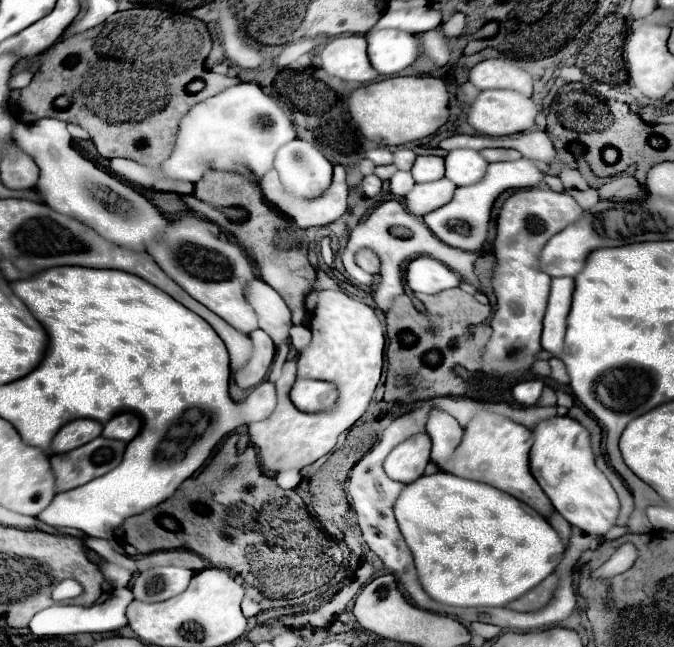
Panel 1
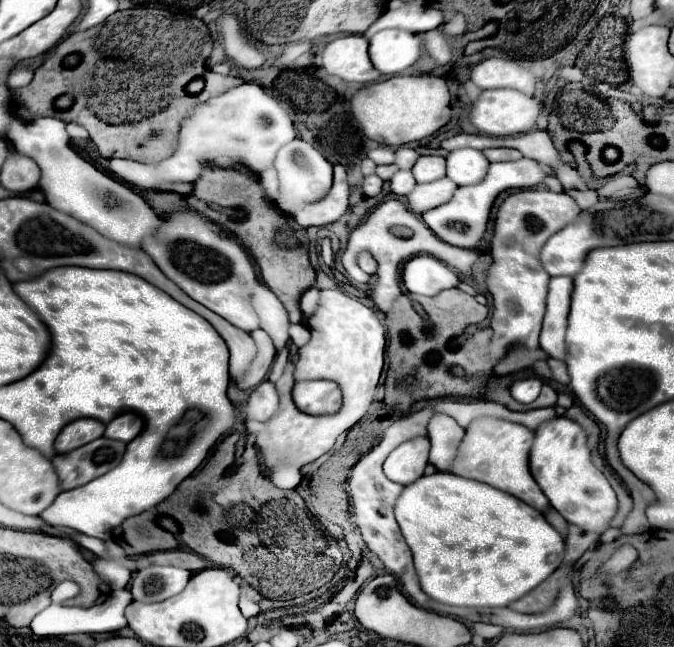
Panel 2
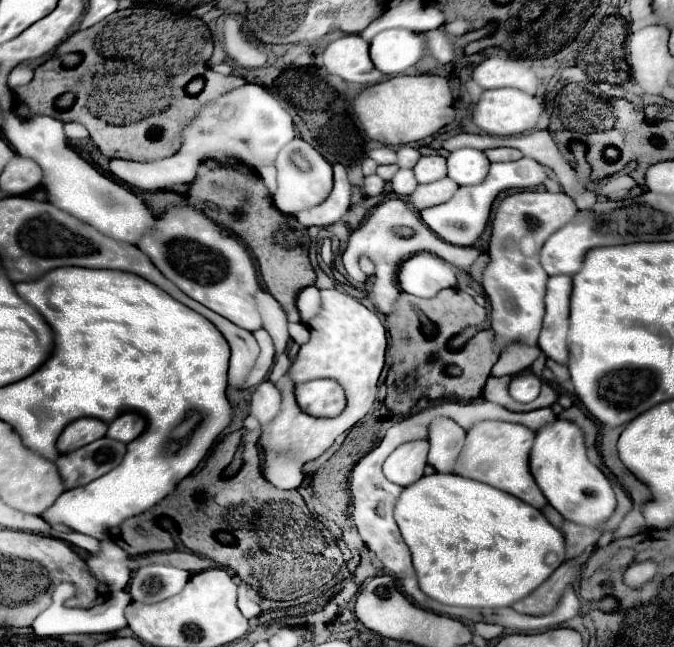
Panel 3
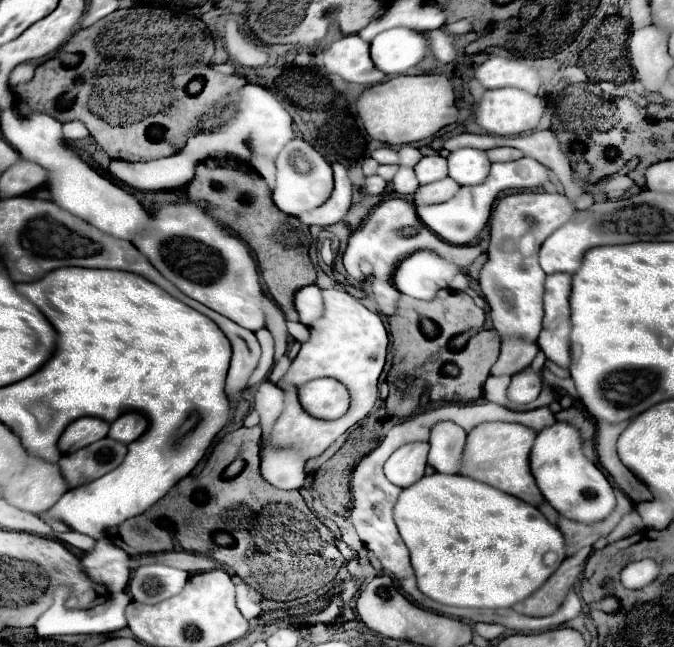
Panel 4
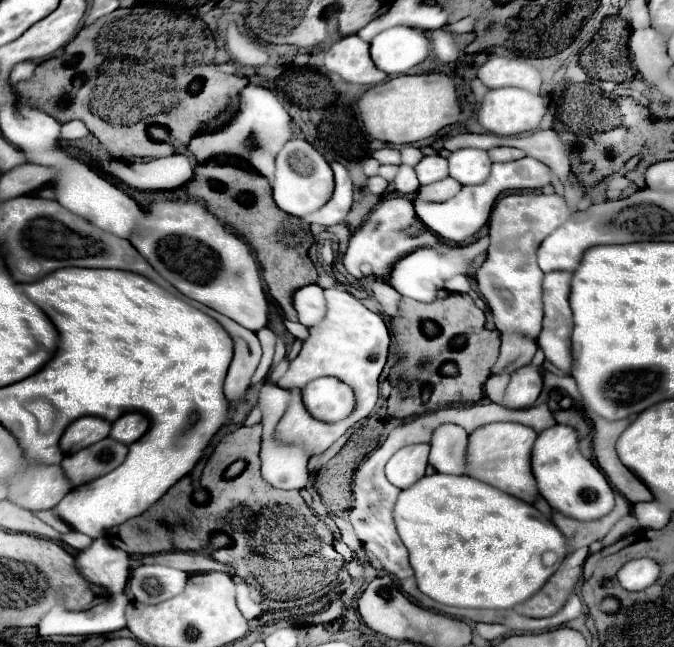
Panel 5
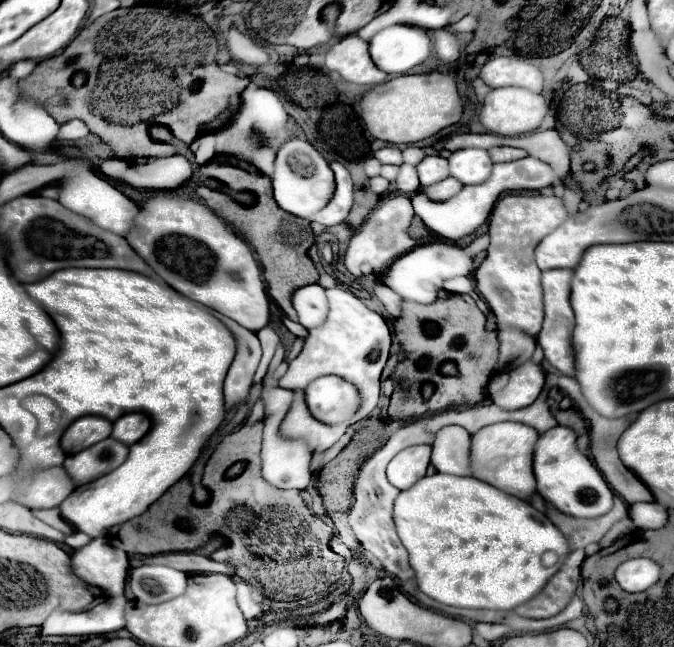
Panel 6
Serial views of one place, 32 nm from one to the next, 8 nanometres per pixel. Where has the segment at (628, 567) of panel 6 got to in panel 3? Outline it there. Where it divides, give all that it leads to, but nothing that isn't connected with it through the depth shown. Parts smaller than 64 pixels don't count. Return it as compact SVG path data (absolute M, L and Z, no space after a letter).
M644 560L644 562L632 562L622 578L624 578L624 584L630 586L630 588L640 588L642 584L650 582L658 572L658 566L652 562L652 560Z

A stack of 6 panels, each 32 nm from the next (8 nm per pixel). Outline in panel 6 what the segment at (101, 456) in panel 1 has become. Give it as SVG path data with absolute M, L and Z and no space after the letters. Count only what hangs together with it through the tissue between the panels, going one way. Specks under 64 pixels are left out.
M106 438L78 454L68 456L64 468L72 476L72 480L78 486L82 486L116 470L126 458L128 458L128 446L120 444L114 438Z

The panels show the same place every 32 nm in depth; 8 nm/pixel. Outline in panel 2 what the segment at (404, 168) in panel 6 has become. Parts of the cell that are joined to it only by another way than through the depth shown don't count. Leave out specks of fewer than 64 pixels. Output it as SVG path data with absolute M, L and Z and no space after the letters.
M398 170L390 180L390 188L398 196L408 196L408 192L412 192L414 186L416 186L416 180L410 170Z

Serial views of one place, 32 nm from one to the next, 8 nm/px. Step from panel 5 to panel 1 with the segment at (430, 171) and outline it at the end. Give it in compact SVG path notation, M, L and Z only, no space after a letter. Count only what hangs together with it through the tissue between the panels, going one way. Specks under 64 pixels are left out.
M418 156L410 172L412 172L416 182L440 180L440 178L444 178L444 158L440 158L440 156Z

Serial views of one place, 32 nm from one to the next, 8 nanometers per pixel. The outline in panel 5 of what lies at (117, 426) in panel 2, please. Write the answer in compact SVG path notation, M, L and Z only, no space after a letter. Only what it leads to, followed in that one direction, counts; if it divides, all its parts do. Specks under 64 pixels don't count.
M128 412L124 416L120 416L114 424L112 424L112 432L110 436L122 444L132 444L136 440L140 440L140 436L144 436L144 432L148 430L148 418L140 412Z

